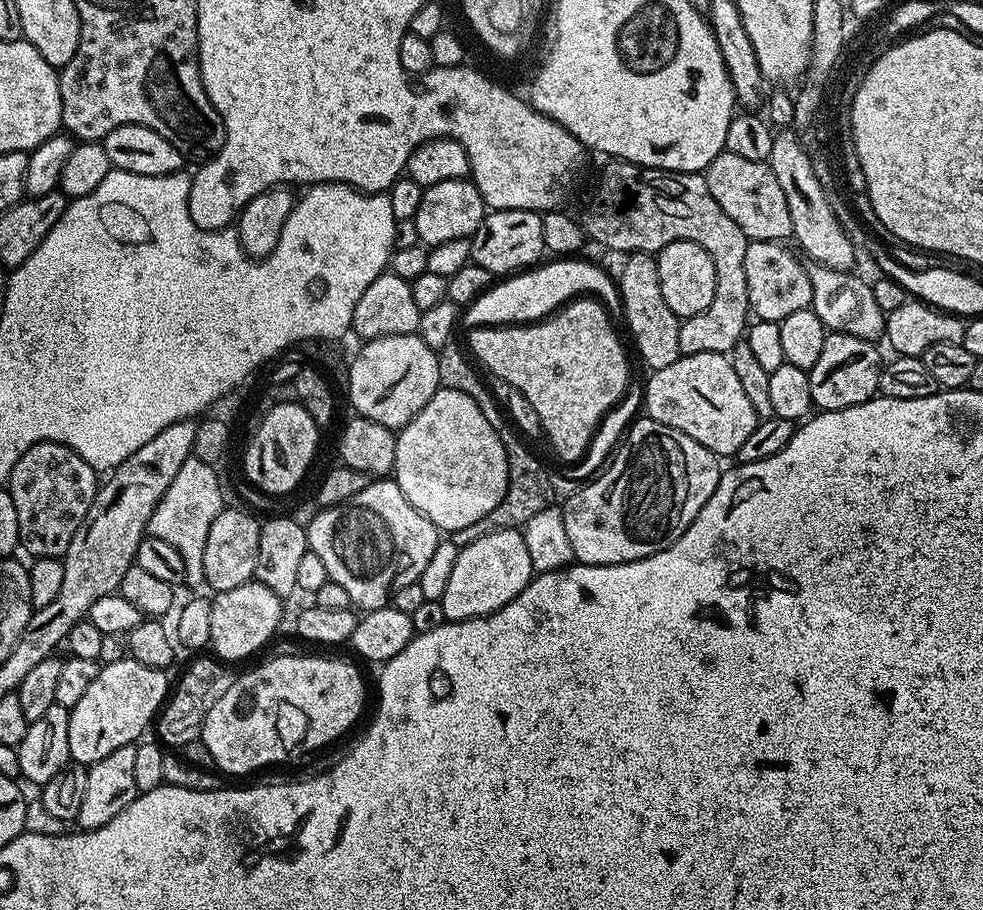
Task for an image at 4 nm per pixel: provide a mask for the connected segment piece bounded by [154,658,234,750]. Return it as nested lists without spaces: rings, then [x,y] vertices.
[[[211,659],[194,661],[181,674],[180,681],[177,684],[175,681],[174,687],[171,689],[164,707],[160,709],[158,719],[154,724],[154,732],[156,728],[157,734],[155,733],[155,735],[161,745],[172,750],[180,750],[184,745],[201,739],[204,719],[210,706],[214,706],[214,702],[218,702],[218,698],[222,698],[222,694],[226,694],[226,690],[230,690],[234,679],[234,672],[228,669],[231,667],[219,659]]]

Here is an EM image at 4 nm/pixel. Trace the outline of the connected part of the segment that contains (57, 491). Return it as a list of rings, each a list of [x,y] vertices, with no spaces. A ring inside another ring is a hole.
[[[35,444],[30,450],[18,458],[6,481],[8,493],[12,496],[14,510],[18,510],[18,530],[20,531],[19,547],[29,552],[29,557],[41,556],[63,557],[70,546],[70,538],[82,526],[86,514],[90,510],[90,502],[94,502],[98,487],[98,473],[90,467],[80,455],[61,444]]]

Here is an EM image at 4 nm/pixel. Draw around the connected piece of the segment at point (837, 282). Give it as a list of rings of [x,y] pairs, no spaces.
[[[812,262],[807,265],[808,277],[810,278],[810,286],[812,287],[812,311],[818,314],[818,318],[822,318],[825,328],[829,332],[845,332],[846,334],[854,334],[863,340],[877,341],[884,333],[884,321],[886,314],[874,301],[874,294],[871,283],[860,276],[855,276],[855,271],[849,270],[839,272],[833,268],[827,268],[821,264]]]

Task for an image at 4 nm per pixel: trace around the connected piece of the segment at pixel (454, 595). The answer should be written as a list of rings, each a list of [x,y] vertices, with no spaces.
[[[507,528],[486,534],[478,538],[478,542],[470,542],[470,546],[460,549],[458,562],[454,562],[450,582],[446,582],[444,597],[440,600],[445,621],[489,616],[491,612],[498,611],[506,606],[506,602],[522,594],[533,575],[523,531]]]

